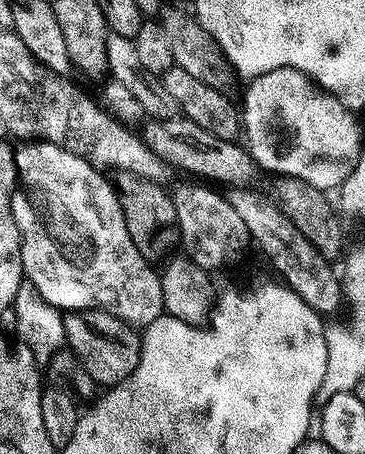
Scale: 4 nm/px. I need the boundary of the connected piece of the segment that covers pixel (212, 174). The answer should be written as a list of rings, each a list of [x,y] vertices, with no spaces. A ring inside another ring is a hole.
[[[182,116],[144,121],[141,126],[141,137],[144,145],[162,162],[166,162],[168,167],[175,169],[176,166],[187,173],[184,175],[194,176],[211,184],[224,182],[227,188],[243,188],[248,185],[251,173],[257,170],[255,160],[238,141],[220,140],[210,132],[205,132],[205,128],[193,124],[193,120]]]

